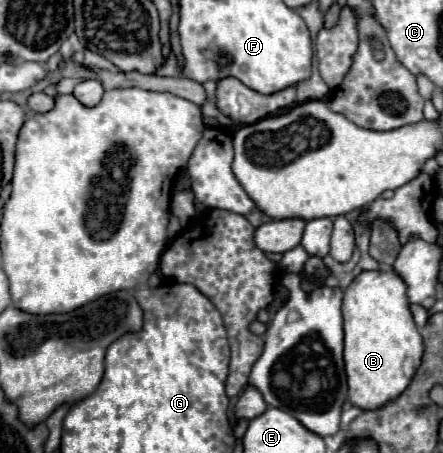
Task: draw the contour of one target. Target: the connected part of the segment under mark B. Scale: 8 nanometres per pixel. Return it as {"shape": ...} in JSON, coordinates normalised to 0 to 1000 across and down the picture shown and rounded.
{"shape":[[[885,596],[817,600],[777,640],[772,698],[786,887],[817,905],[849,905],[921,857],[957,777],[953,742],[921,684],[916,627]]]}

